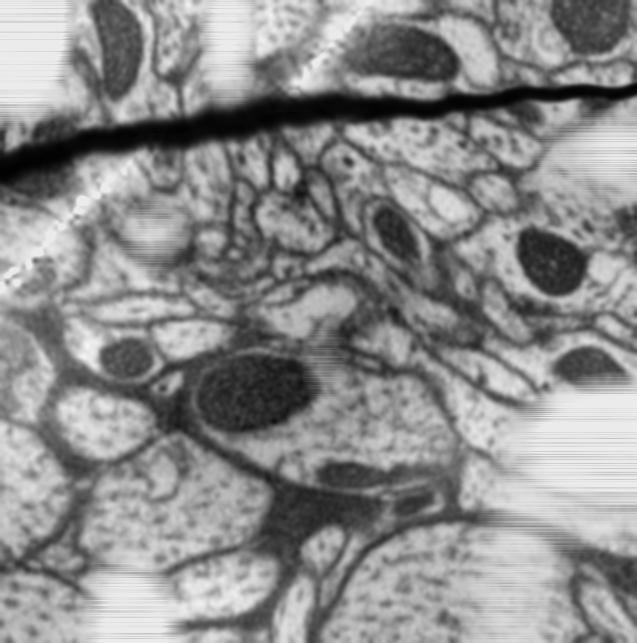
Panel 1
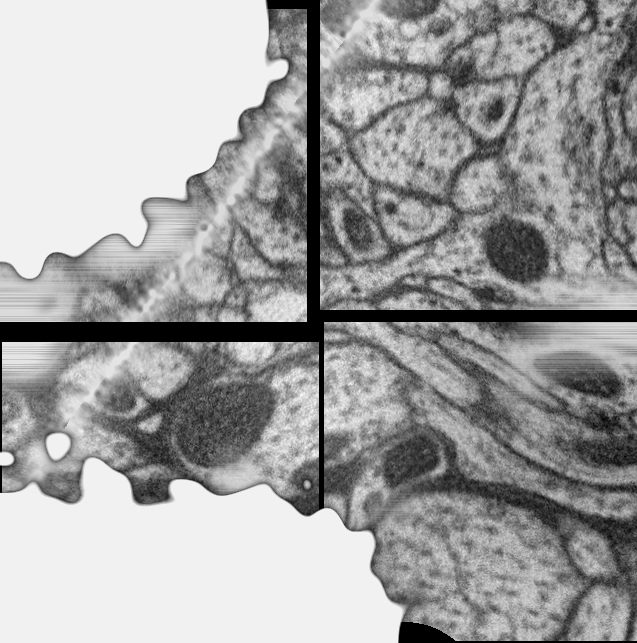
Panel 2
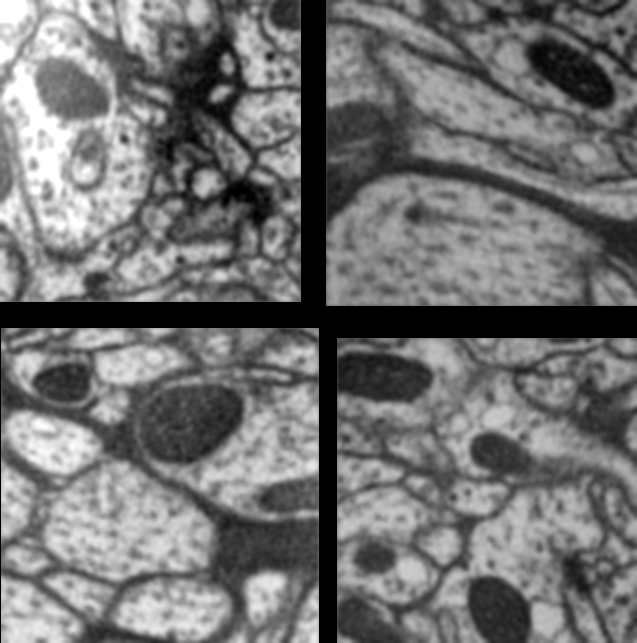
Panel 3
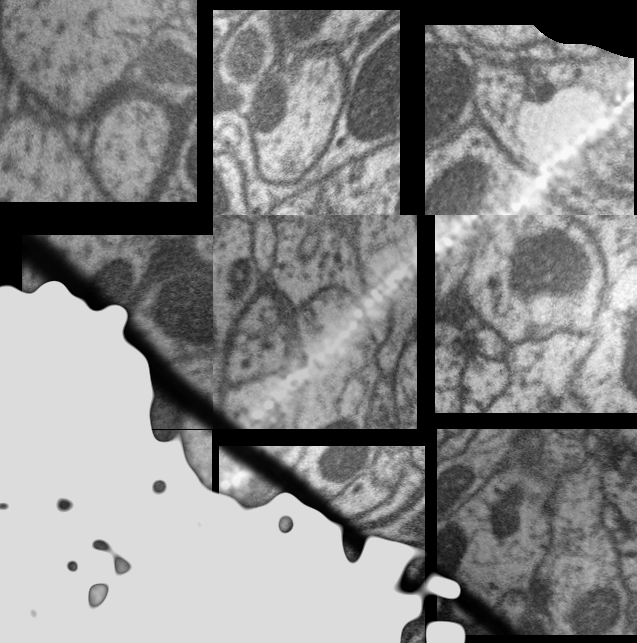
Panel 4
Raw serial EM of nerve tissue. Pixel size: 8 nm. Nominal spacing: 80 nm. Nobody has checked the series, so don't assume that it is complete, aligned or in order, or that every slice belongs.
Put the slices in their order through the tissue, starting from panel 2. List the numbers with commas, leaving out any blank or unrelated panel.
2, 1, 3, 4

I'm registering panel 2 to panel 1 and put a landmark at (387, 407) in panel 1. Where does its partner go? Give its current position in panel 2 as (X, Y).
(342, 366)

